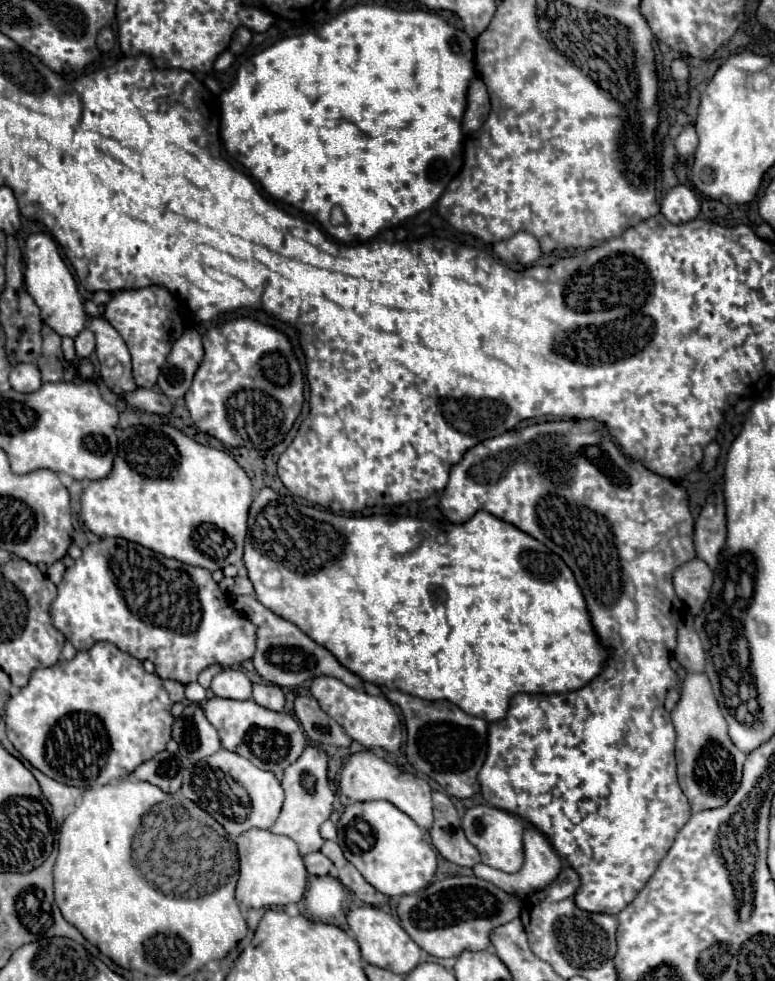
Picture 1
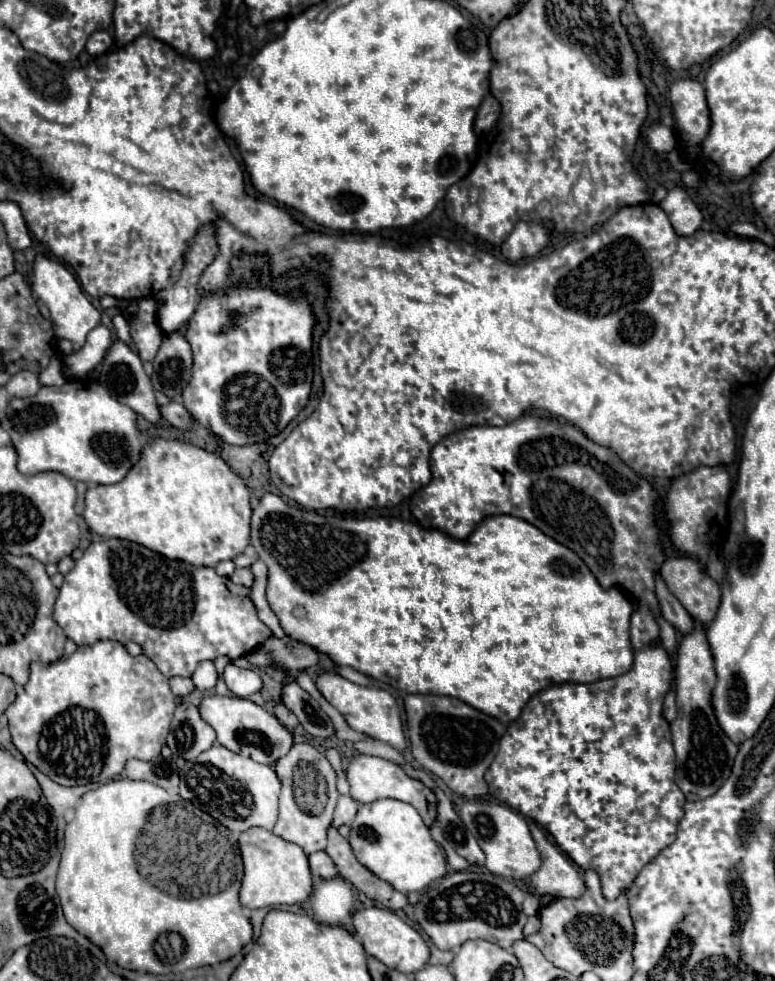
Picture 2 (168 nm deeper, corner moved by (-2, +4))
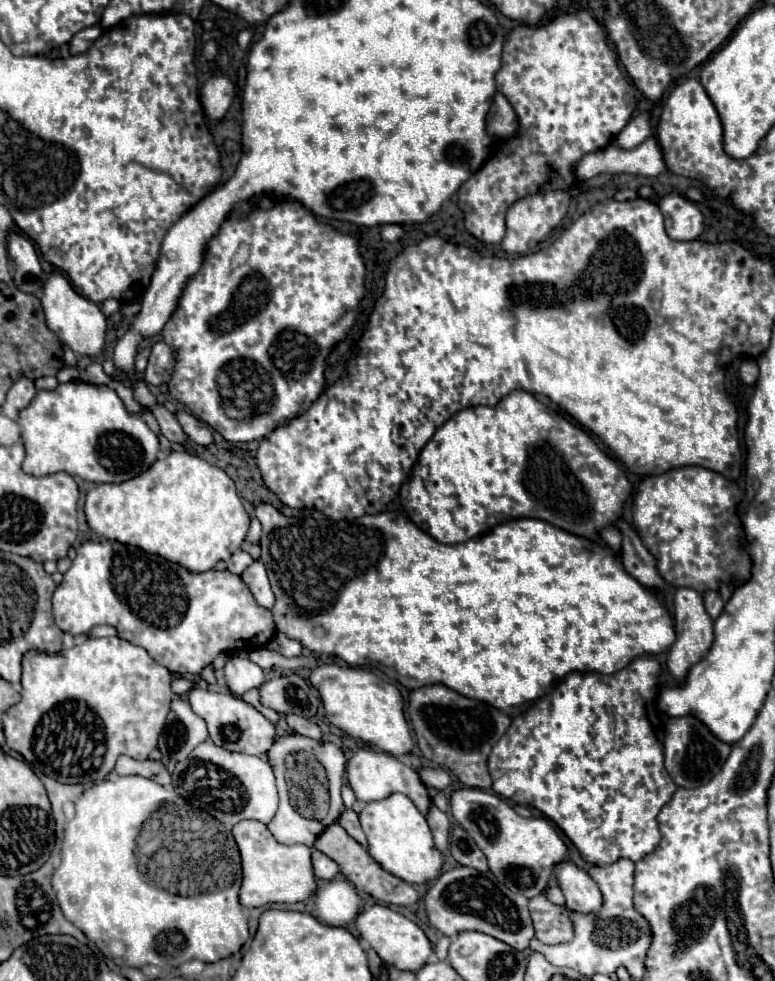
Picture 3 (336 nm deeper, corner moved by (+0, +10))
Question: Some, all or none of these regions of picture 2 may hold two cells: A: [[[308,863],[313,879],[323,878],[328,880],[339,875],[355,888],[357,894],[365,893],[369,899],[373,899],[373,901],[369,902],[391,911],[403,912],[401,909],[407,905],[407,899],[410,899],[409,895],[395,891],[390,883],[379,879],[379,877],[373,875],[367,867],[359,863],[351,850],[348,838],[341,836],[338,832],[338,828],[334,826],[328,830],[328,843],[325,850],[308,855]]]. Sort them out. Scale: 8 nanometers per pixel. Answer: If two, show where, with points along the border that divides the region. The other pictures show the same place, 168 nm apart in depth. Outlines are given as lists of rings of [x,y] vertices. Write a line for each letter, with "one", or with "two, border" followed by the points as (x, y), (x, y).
A: two, border (325, 850), (336, 866), (338, 874)

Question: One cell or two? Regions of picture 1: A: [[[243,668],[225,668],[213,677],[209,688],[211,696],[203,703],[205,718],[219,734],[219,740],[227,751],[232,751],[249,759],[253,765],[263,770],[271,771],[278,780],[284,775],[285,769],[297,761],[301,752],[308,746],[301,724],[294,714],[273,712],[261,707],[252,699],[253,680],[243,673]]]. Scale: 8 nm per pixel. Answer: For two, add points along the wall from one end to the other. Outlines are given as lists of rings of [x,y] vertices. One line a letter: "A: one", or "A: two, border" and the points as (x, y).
A: two, border (211, 695), (235, 699), (251, 698)

